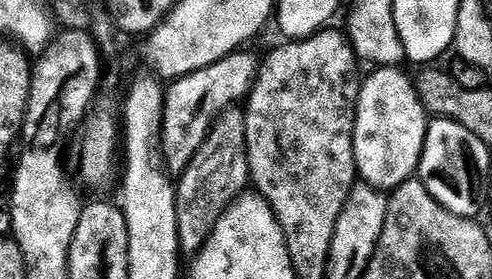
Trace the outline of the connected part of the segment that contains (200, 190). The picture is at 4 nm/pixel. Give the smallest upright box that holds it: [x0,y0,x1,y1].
[175,106,250,256]

